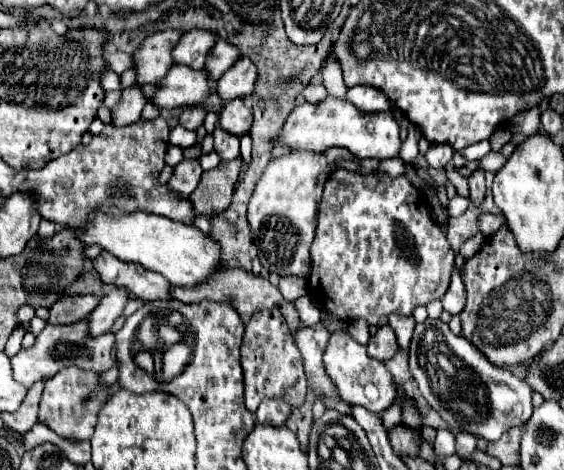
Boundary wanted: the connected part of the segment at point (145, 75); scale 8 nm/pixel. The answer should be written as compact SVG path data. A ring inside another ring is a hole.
M164 30L144 38L140 48L132 54L138 84L156 84L164 78L172 66L172 48L180 38L178 30Z

